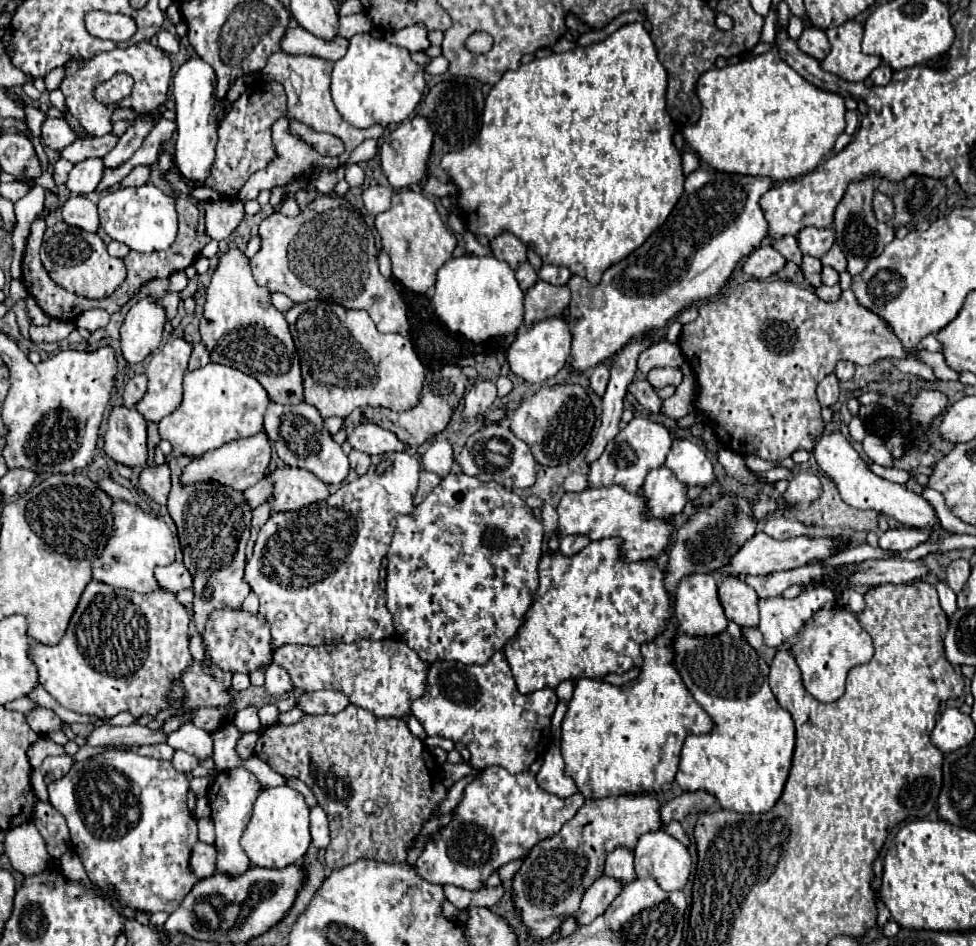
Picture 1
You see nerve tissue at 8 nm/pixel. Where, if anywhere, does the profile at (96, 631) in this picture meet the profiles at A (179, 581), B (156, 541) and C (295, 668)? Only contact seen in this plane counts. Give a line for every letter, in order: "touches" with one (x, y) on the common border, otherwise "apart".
A: touches (168, 590)
B: touches (123, 588)
C: apart

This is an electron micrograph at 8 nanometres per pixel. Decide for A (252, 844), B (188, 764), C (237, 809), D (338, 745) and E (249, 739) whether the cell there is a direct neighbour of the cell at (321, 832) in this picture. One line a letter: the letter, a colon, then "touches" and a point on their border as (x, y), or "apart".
A: touches (309, 828)
B: apart
C: apart
D: touches (328, 824)
E: apart

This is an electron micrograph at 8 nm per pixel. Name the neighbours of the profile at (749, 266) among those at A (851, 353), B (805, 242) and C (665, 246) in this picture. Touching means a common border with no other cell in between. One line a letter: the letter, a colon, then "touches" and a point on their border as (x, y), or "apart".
A: touches (764, 279)
B: apart
C: touches (752, 251)

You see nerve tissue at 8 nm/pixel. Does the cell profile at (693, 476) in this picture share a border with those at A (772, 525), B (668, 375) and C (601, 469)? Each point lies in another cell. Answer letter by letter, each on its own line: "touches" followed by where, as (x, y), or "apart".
A: apart
B: apart
C: touches (668, 452)

